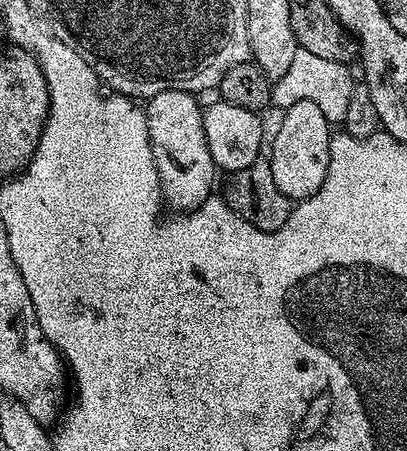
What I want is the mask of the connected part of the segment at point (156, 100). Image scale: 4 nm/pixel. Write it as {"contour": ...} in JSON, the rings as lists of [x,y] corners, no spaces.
{"contour":[[[165,90],[161,94],[150,97],[146,101],[147,129],[151,139],[151,153],[159,179],[159,190],[168,209],[182,214],[190,212],[199,204],[204,204],[207,197],[212,195],[217,169],[213,162],[213,154],[209,154],[209,142],[205,142],[205,126],[203,125],[203,108],[196,97],[181,90]]]}

